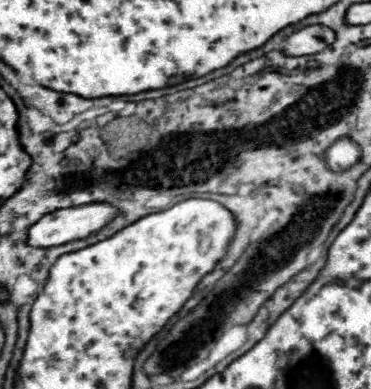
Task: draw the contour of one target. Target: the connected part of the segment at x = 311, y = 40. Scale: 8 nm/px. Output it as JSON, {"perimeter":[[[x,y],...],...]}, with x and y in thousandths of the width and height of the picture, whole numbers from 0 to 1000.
{"perimeter":[[[825,67],[765,108],[765,139],[776,144],[825,144],[868,134],[879,118],[889,118],[906,103],[906,82],[879,67]]]}

